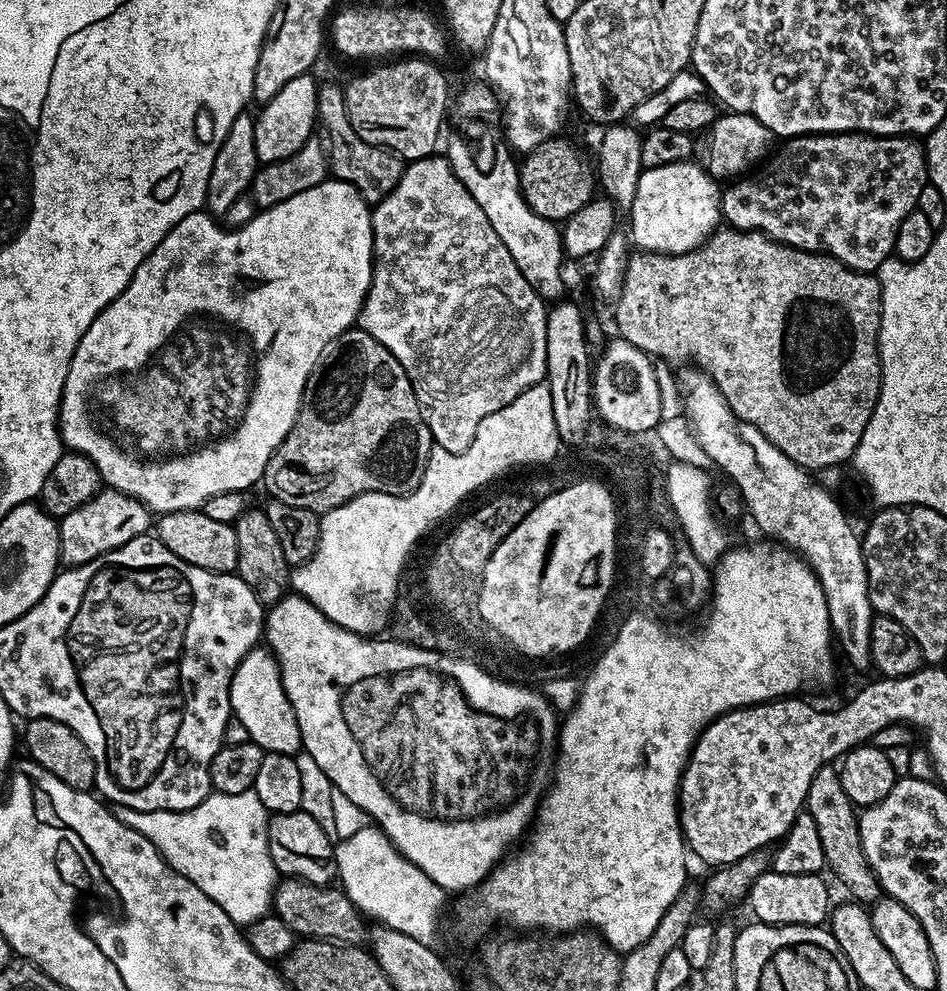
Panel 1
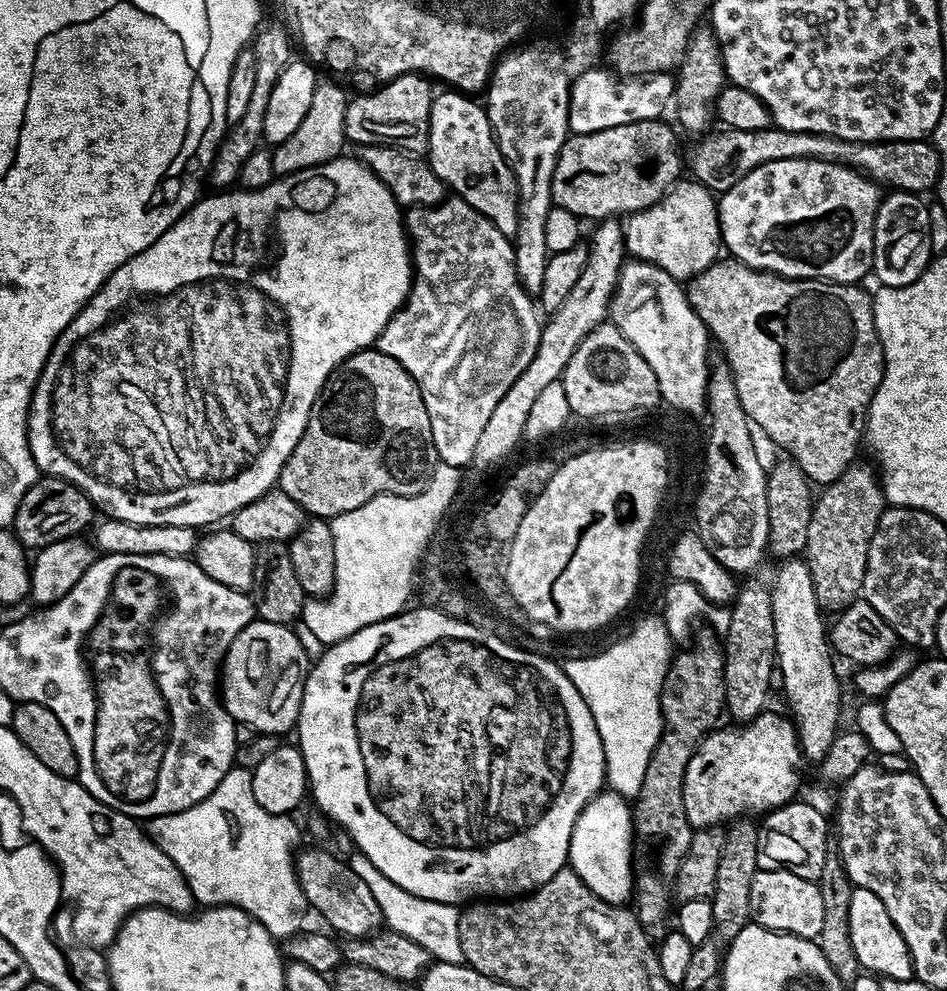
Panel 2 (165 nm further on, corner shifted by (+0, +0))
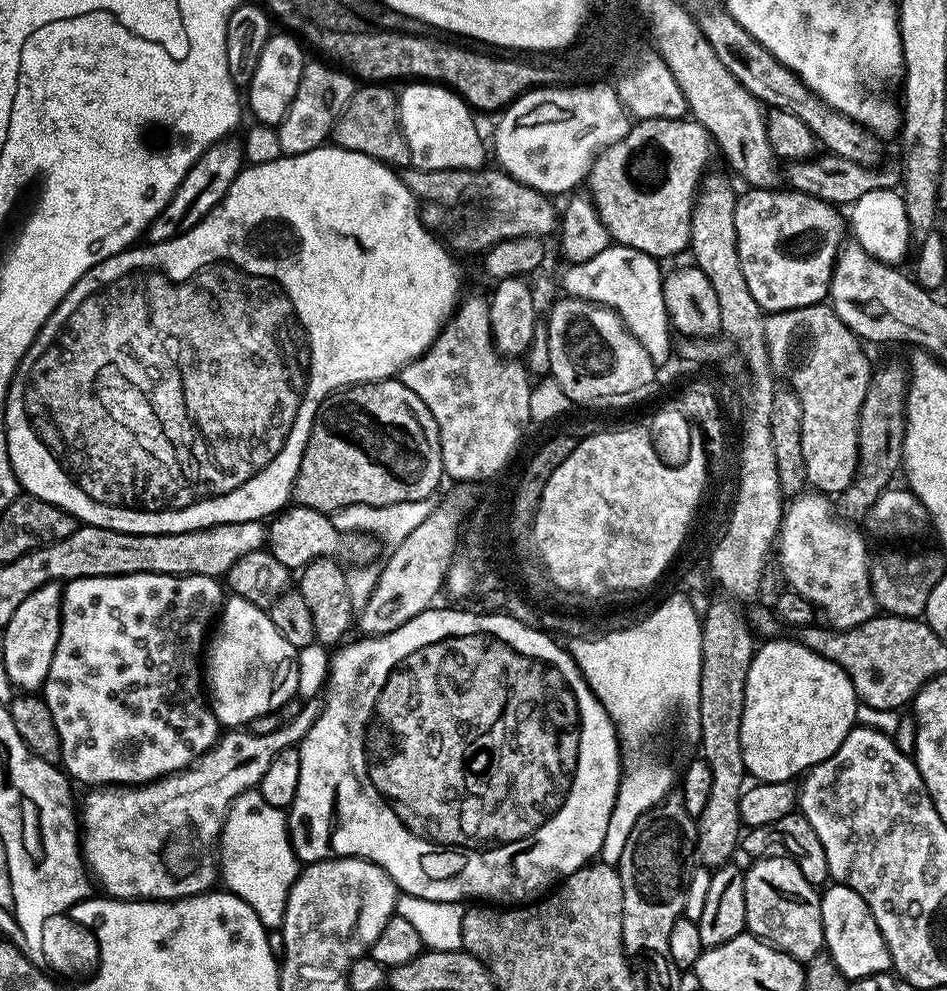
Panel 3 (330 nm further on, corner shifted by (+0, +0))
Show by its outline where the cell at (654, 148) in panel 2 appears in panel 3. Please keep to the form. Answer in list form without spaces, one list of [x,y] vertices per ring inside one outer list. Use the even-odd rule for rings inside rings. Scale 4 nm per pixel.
[[[691,118],[678,120],[640,120],[639,122],[633,123],[631,127],[629,127],[626,135],[624,135],[623,140],[614,142],[609,148],[605,148],[603,152],[597,155],[596,159],[592,161],[592,166],[588,169],[586,177],[587,195],[590,197],[593,206],[598,210],[598,214],[606,226],[609,237],[611,237],[615,243],[624,244],[626,247],[633,248],[634,250],[642,250],[642,254],[650,254],[657,258],[676,256],[683,248],[685,251],[690,244],[692,207],[696,205],[696,194],[700,186],[700,181],[706,172],[704,167],[707,166],[708,159],[711,158],[712,152],[714,153],[714,141],[712,137],[709,136],[707,130],[705,130],[699,122]]]

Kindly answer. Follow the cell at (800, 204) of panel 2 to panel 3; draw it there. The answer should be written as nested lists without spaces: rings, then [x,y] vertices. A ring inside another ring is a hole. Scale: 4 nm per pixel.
[[[777,186],[774,188],[753,188],[749,187],[748,192],[741,191],[739,193],[738,199],[736,201],[736,209],[734,210],[734,230],[738,234],[738,254],[740,255],[740,261],[742,262],[742,274],[746,278],[746,286],[750,286],[750,294],[754,294],[754,302],[758,302],[758,306],[764,309],[765,313],[771,314],[773,312],[785,312],[786,310],[794,310],[795,308],[801,308],[802,306],[810,306],[811,304],[821,303],[827,297],[828,294],[828,283],[832,280],[832,271],[836,268],[836,257],[838,253],[841,251],[842,243],[840,244],[840,239],[843,238],[844,232],[846,236],[846,220],[839,216],[837,205],[835,204],[827,204],[825,200],[819,200],[818,198],[811,196],[810,194],[806,194],[805,192],[797,192],[795,190],[787,190],[788,192],[783,192],[783,187]]]

